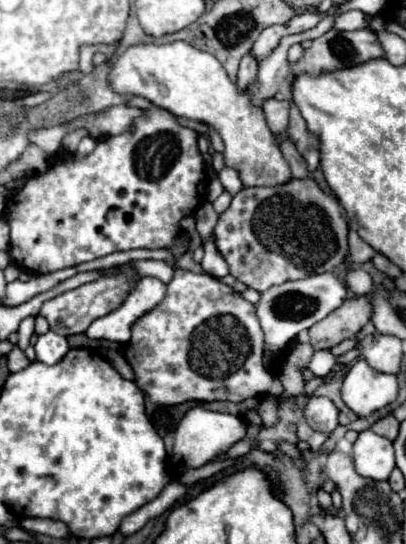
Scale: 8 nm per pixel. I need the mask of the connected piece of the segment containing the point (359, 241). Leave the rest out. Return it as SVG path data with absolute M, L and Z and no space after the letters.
M342 209L342 217L348 221L348 229L350 229L348 241L350 241L350 257L352 257L352 261L354 263L366 263L366 261L370 261L376 251L352 229L352 223L350 223L350 219L348 219L348 215L346 215L344 209Z

